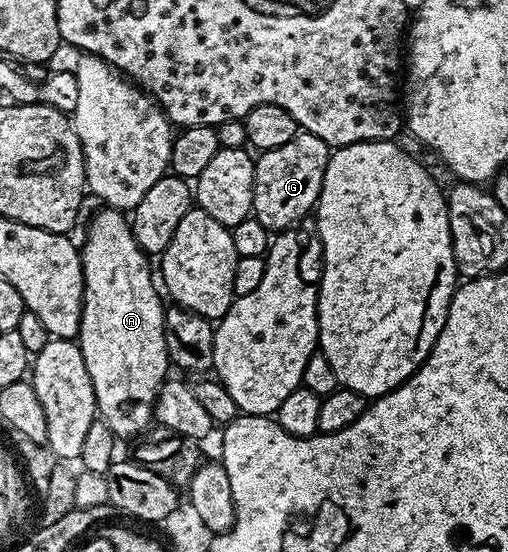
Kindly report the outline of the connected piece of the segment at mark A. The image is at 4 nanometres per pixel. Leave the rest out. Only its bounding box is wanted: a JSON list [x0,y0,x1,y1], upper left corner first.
[77,208,172,439]

